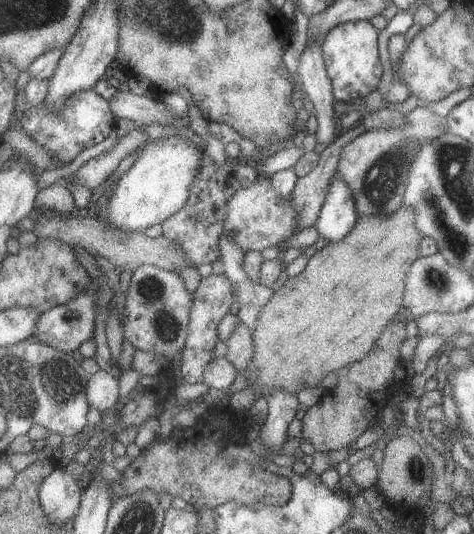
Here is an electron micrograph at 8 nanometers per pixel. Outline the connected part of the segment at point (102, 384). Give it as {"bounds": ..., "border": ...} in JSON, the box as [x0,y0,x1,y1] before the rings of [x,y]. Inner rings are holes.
{"bounds":[90,371,119,412],"border":[[[99,371],[90,378],[90,402],[100,412],[109,411],[119,399],[119,379],[109,372]]]}

